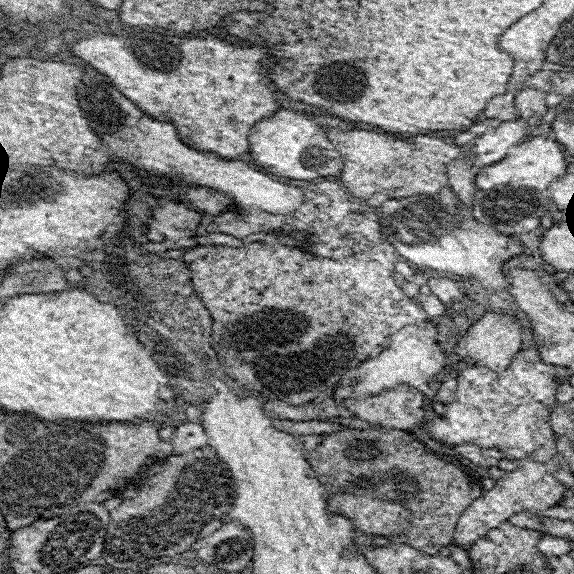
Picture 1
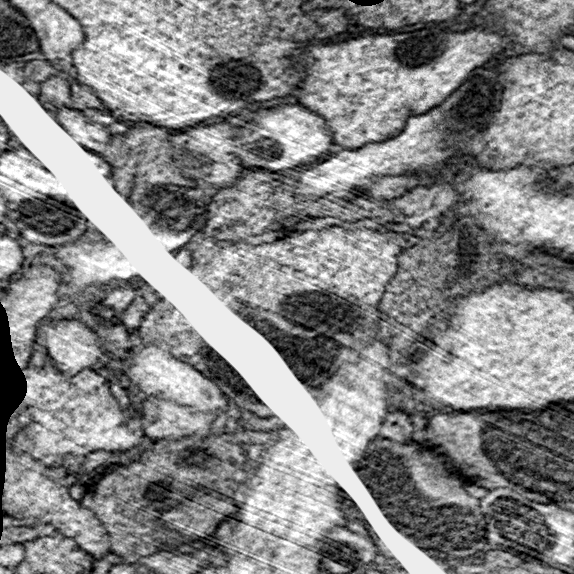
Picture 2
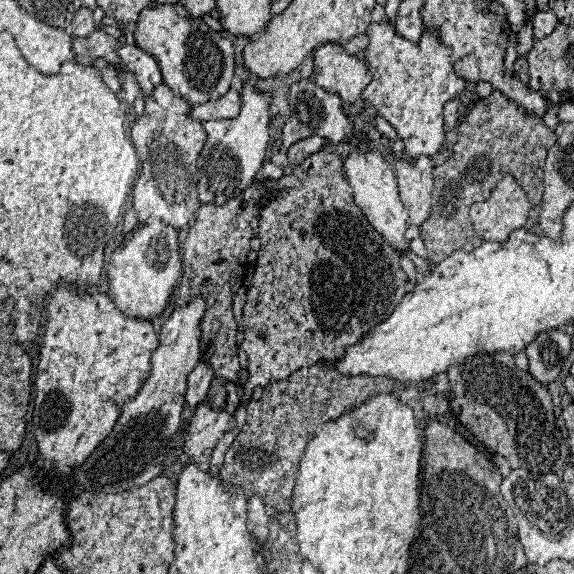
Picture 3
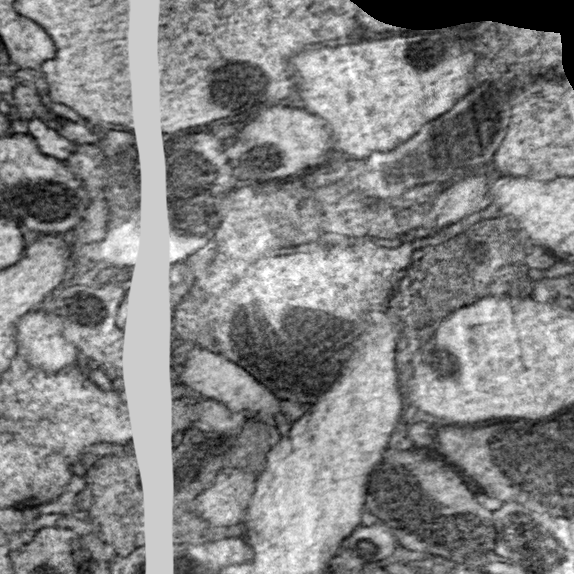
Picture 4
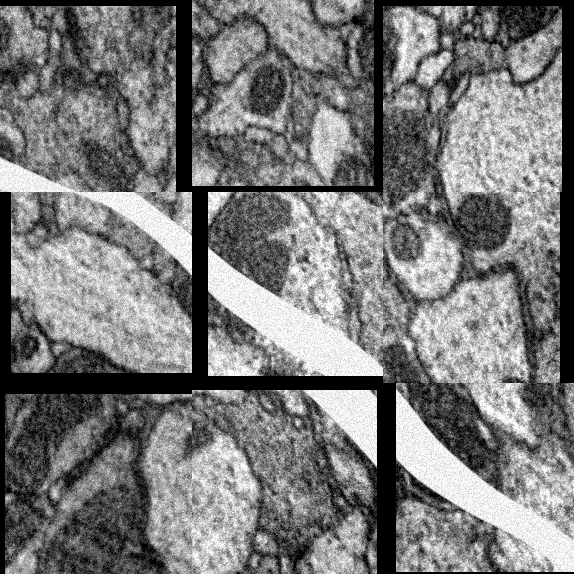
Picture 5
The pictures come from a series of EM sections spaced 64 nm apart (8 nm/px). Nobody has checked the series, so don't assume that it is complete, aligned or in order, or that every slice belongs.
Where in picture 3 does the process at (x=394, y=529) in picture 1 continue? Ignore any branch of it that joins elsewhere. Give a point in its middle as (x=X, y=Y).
(x=508, y=209)

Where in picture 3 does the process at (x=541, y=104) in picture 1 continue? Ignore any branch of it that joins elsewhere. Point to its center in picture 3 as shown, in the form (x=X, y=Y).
(x=99, y=44)

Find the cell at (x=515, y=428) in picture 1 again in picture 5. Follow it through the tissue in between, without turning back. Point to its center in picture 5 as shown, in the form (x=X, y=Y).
(x=152, y=126)

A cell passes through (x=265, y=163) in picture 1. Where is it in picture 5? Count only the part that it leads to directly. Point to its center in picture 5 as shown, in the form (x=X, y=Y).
(x=419, y=247)

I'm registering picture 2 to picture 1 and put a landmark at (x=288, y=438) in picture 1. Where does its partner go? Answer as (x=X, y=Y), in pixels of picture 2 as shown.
(x=276, y=447)

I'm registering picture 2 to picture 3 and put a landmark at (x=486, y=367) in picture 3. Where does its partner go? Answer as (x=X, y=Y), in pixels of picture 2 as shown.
(x=372, y=480)

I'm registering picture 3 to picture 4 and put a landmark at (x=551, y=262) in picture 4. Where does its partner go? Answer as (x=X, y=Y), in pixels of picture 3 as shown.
(x=262, y=538)

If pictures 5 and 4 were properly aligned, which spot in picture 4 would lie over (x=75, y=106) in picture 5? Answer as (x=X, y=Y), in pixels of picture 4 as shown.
(x=107, y=496)

